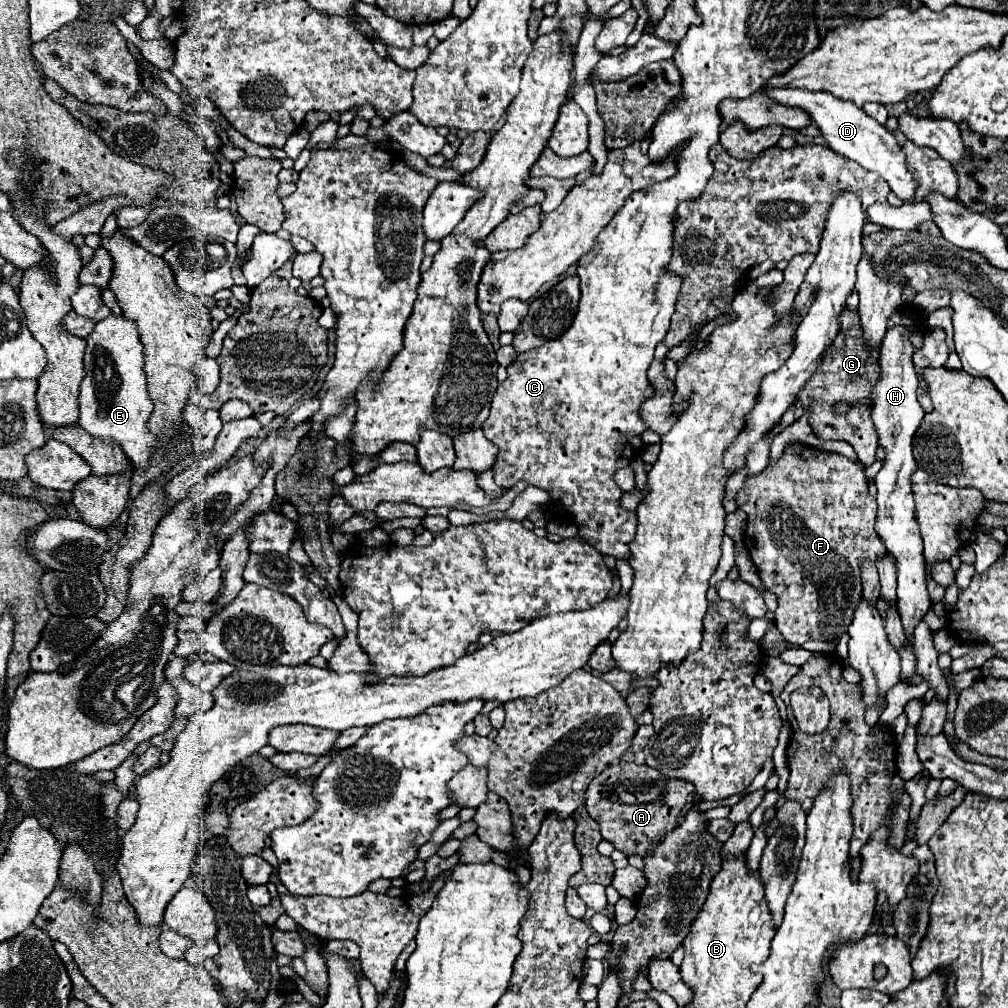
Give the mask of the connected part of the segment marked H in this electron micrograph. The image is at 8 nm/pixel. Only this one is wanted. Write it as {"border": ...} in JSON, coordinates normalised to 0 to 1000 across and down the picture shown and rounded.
{"border":[[[887,322],[875,336],[871,364],[873,376],[865,386],[865,402],[863,414],[867,418],[867,426],[871,430],[871,439],[879,447],[877,461],[867,473],[867,481],[871,485],[871,513],[869,527],[877,537],[879,549],[889,559],[891,570],[891,604],[895,610],[897,626],[901,628],[909,616],[913,616],[923,604],[923,592],[919,586],[919,570],[917,570],[917,553],[915,553],[915,533],[907,513],[907,495],[905,495],[905,469],[909,467],[909,457],[905,451],[905,434],[917,414],[917,406],[911,400],[911,374],[905,362],[905,338],[901,338],[901,326],[897,322]]]}

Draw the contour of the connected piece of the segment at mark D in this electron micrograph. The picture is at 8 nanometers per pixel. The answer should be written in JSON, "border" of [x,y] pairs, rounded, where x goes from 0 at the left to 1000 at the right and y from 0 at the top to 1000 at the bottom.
{"border":[[[758,86],[756,88],[760,96],[768,98],[774,104],[792,106],[802,112],[804,120],[813,128],[817,140],[821,146],[843,160],[849,160],[857,168],[873,174],[877,180],[881,180],[883,188],[897,199],[907,199],[909,180],[899,168],[899,158],[895,152],[895,146],[887,138],[885,132],[873,122],[869,122],[865,116],[861,116],[853,106],[849,106],[845,100],[835,100],[819,90],[800,90],[800,88],[784,88],[784,86]]]}

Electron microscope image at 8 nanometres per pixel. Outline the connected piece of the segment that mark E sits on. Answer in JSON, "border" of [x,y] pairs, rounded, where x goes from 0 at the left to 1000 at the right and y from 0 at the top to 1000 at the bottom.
{"border":[[[107,313],[99,320],[95,320],[93,328],[85,334],[85,350],[83,350],[83,362],[85,362],[85,374],[79,382],[79,424],[85,426],[91,434],[109,436],[113,441],[117,441],[123,451],[129,455],[129,459],[135,465],[143,465],[151,457],[155,434],[151,434],[147,426],[147,414],[151,412],[151,396],[145,388],[145,370],[143,370],[143,348],[139,340],[137,326],[133,318],[127,318],[123,313]]]}

